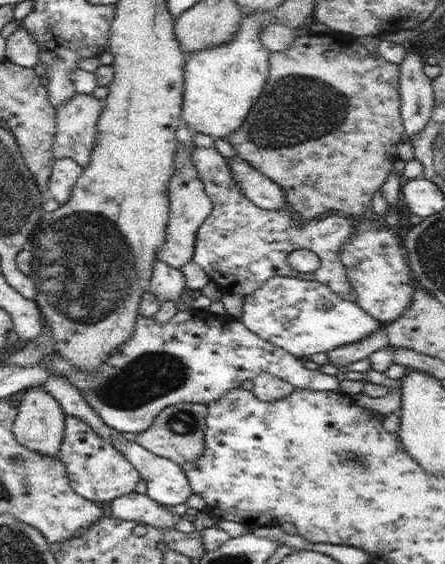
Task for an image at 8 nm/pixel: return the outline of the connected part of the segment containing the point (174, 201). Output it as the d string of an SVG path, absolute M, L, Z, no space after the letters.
M195 146L176 148L175 172L168 186L168 199L170 200L169 220L166 228L166 243L160 248L157 259L173 268L181 269L188 262L193 261L195 252L195 239L199 227L212 211L213 203L205 192L203 181L191 162L190 152Z

